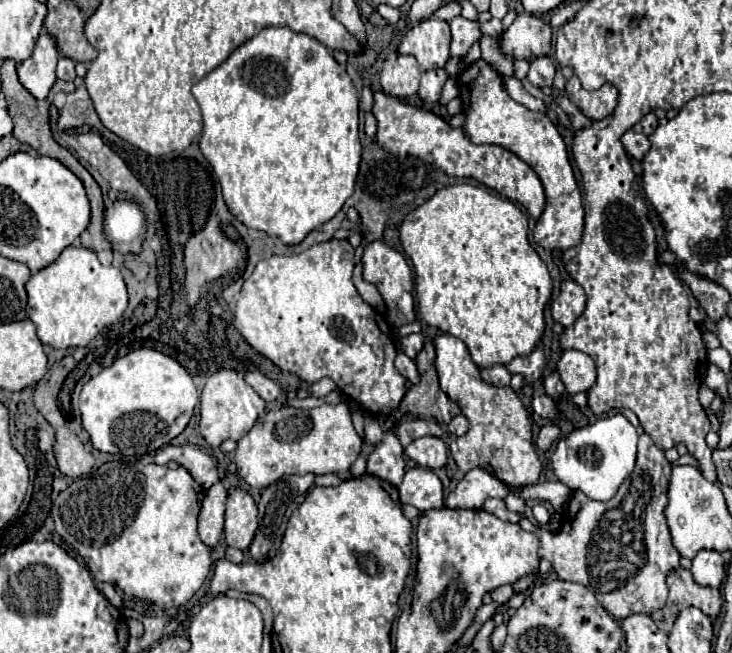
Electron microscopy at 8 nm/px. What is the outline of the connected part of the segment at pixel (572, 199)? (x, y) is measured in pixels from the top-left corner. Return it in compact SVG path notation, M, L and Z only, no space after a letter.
M485 60L473 62L459 78L459 98L463 100L463 112L467 116L463 130L475 144L497 144L513 154L517 154L523 162L527 162L545 186L547 204L537 220L533 230L533 238L545 250L567 250L577 246L583 238L583 204L581 194L573 176L573 168L569 164L567 148L553 126L553 122L543 112L531 112L525 106L517 104L509 98L509 94L501 88L501 76L497 70L489 66Z

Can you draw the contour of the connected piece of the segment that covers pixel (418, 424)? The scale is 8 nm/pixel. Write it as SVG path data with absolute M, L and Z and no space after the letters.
M422 419L395 424L395 430L397 430L397 436L403 446L409 446L413 440L423 436L442 436L442 429L436 422Z

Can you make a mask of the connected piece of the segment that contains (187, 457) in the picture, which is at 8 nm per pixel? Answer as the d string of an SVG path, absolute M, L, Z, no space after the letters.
M167 444L165 448L161 448L155 454L155 464L166 465L167 462L177 462L179 466L187 468L187 472L195 478L195 482L199 486L203 486L205 490L209 486L213 486L215 482L219 482L217 466L213 462L213 458L203 454L195 446L173 446L173 444Z

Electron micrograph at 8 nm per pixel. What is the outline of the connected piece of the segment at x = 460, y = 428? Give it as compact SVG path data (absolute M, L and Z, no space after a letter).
M463 414L455 416L455 418L449 422L449 430L451 430L453 434L457 434L457 436L463 436L463 434L467 432L467 428L469 428L469 422L467 422L467 418L465 418Z

